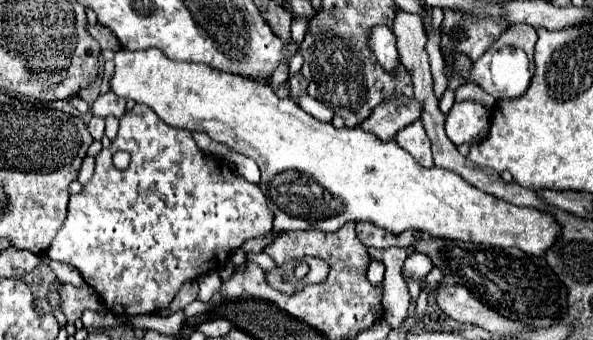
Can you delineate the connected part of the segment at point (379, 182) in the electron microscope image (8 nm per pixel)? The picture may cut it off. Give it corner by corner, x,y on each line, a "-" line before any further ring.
120,48
114,56
114,74
110,78
110,90
116,94
116,96
122,96
122,98
130,98
138,104
146,104
150,106
168,126
174,126
174,128
186,128
186,130
192,130
192,132
206,132
212,140
220,142
220,144
226,144
230,148
234,148
236,152
256,160
256,164
260,166
260,172
262,172
262,180
260,180
260,188
264,190
264,196
268,198
268,206
270,210
274,212
274,230
276,232
282,232
282,230
320,230
320,232
336,232
340,230
346,220
368,220
368,222
374,222
394,234
400,234
404,230
420,230
420,232
428,232
436,238
452,238
452,240
464,240
464,242
476,242
476,244
488,244
488,246
498,246
498,248
520,248
524,250
526,254
532,254
532,256
544,256
552,246
554,242
558,240
560,236
560,224
556,222
556,218
552,218
552,214
548,212
540,212
536,208
520,208
520,206
512,206
510,202
504,202
504,200
498,200
494,198
492,194
486,194
478,188
474,188
472,184
468,184
466,180
462,180
458,174
450,172
450,170
444,170
444,168
422,168
406,150
402,150
394,140
390,142
380,142
374,134
368,134
360,128
340,128
336,130
332,124
324,124
324,122
318,122
316,118
312,118
310,114
306,114
298,104
292,102
292,98
278,98
272,88
268,84
260,84
260,82
248,82
246,78
236,78
236,74
228,74
228,72
220,72
220,70
214,70
206,64
192,64
192,62
180,62
180,60
170,60
162,54
162,50
158,48
148,48
148,50
140,50
140,52
128,52
124,48

